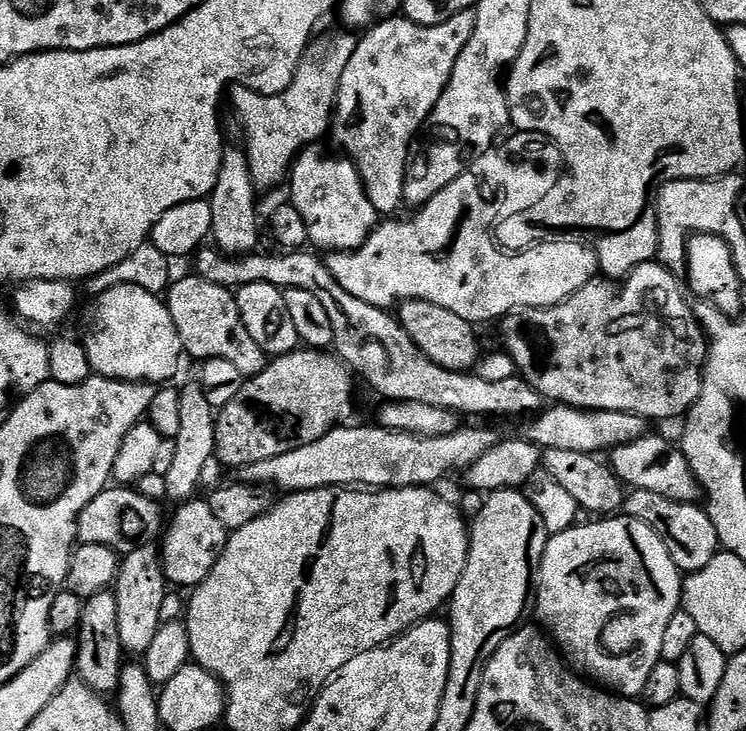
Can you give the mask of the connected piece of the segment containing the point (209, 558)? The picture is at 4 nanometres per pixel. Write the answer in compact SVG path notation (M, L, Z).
M193 498L177 507L180 509L173 520L171 517L163 537L164 544L162 543L164 577L168 579L169 585L176 587L177 584L185 590L198 587L206 578L206 574L214 570L214 562L218 562L230 535L229 529L224 528L222 522L218 522L211 503L207 499L200 499Z

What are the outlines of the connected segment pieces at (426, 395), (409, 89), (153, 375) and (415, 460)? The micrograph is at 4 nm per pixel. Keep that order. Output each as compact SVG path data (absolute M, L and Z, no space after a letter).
M205 246L195 253L195 275L214 282L214 286L237 289L247 284L269 284L278 289L310 290L326 309L334 326L334 352L357 377L360 376L388 402L409 400L426 402L426 406L450 409L468 416L524 416L541 411L542 398L523 376L511 374L501 380L487 380L472 372L451 372L426 358L422 350L406 334L399 319L391 311L370 306L362 298L354 298L342 288L338 278L330 274L327 263L315 256L315 251L288 250L284 256L228 256L215 246Z
M472 10L454 14L454 18L438 26L422 26L407 18L385 18L357 39L354 54L338 86L336 111L330 121L330 136L336 139L338 147L344 148L340 149L343 155L360 171L364 188L368 191L370 202L374 202L377 213L396 214L402 208L404 179L414 141L421 135L438 98L442 98L442 90L446 90L450 82L454 62L458 62L462 46L466 46L466 42L470 42L470 34L474 34L475 21L476 13Z
M118 285L95 297L84 314L80 341L86 350L91 371L111 380L136 383L169 383L184 356L177 326L167 303L136 285Z
M348 426L331 428L318 442L310 442L310 446L298 446L298 450L278 454L278 458L266 458L239 469L239 483L281 488L284 494L337 486L363 486L368 490L426 488L436 486L451 472L467 470L498 442L492 428L461 426L445 436L415 436L379 426L344 427Z

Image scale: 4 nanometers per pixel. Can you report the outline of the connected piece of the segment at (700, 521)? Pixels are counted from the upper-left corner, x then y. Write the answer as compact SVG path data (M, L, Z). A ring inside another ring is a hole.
M632 490L625 495L622 512L630 518L646 522L646 526L655 530L666 550L670 550L670 558L681 573L691 574L702 570L702 566L706 566L706 562L710 562L710 558L714 558L720 548L714 522L699 503L674 502L650 490Z

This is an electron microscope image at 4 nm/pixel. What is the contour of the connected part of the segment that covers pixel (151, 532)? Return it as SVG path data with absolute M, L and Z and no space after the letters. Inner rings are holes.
M109 486L82 510L80 520L76 524L79 543L106 546L118 554L127 554L152 544L155 536L161 535L166 524L166 516L164 520L160 507L157 501L146 498L135 487Z

